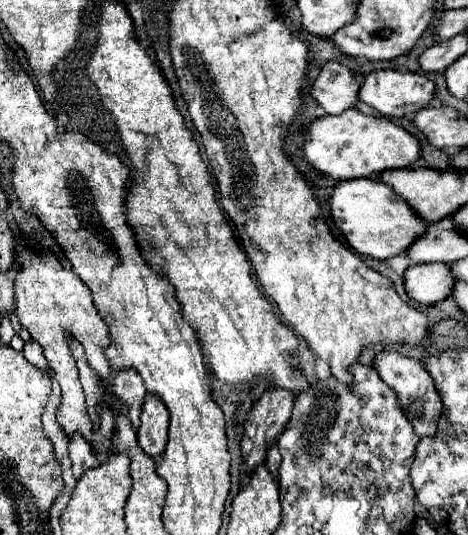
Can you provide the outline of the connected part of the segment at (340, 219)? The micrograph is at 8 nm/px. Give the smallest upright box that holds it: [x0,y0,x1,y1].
[329,178,427,260]

